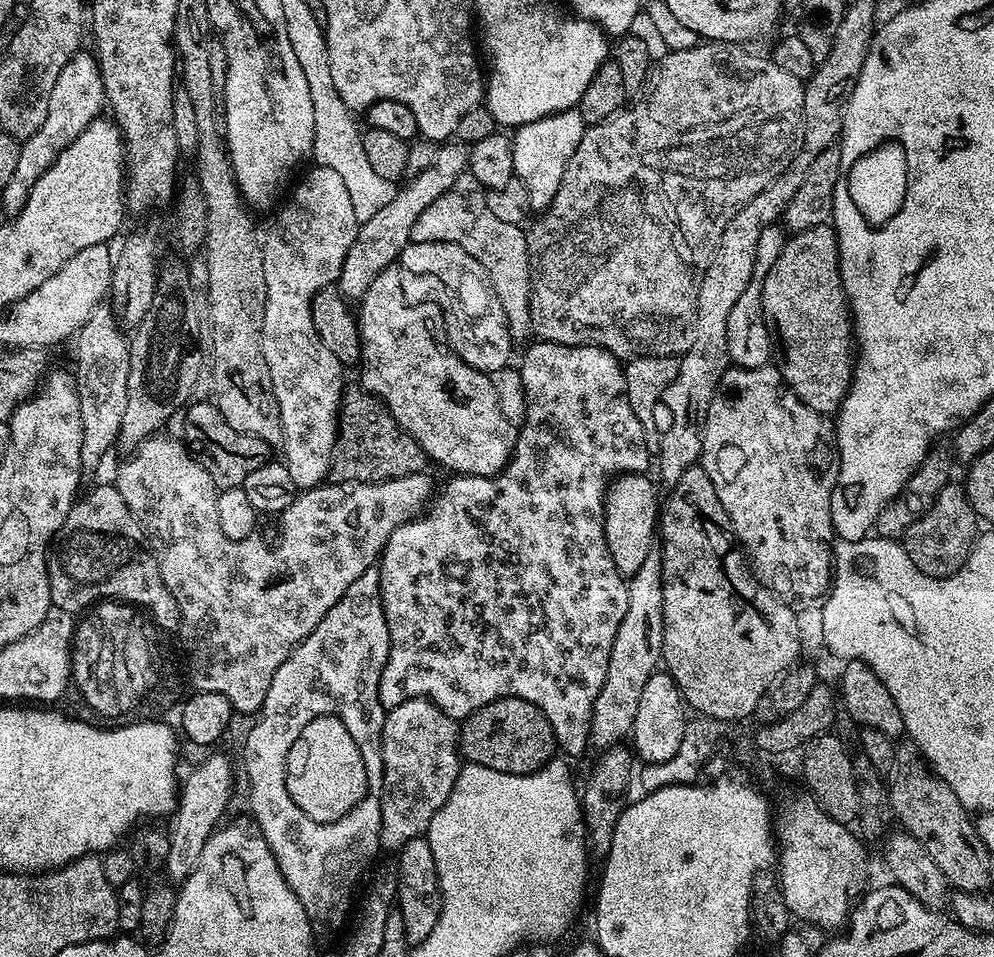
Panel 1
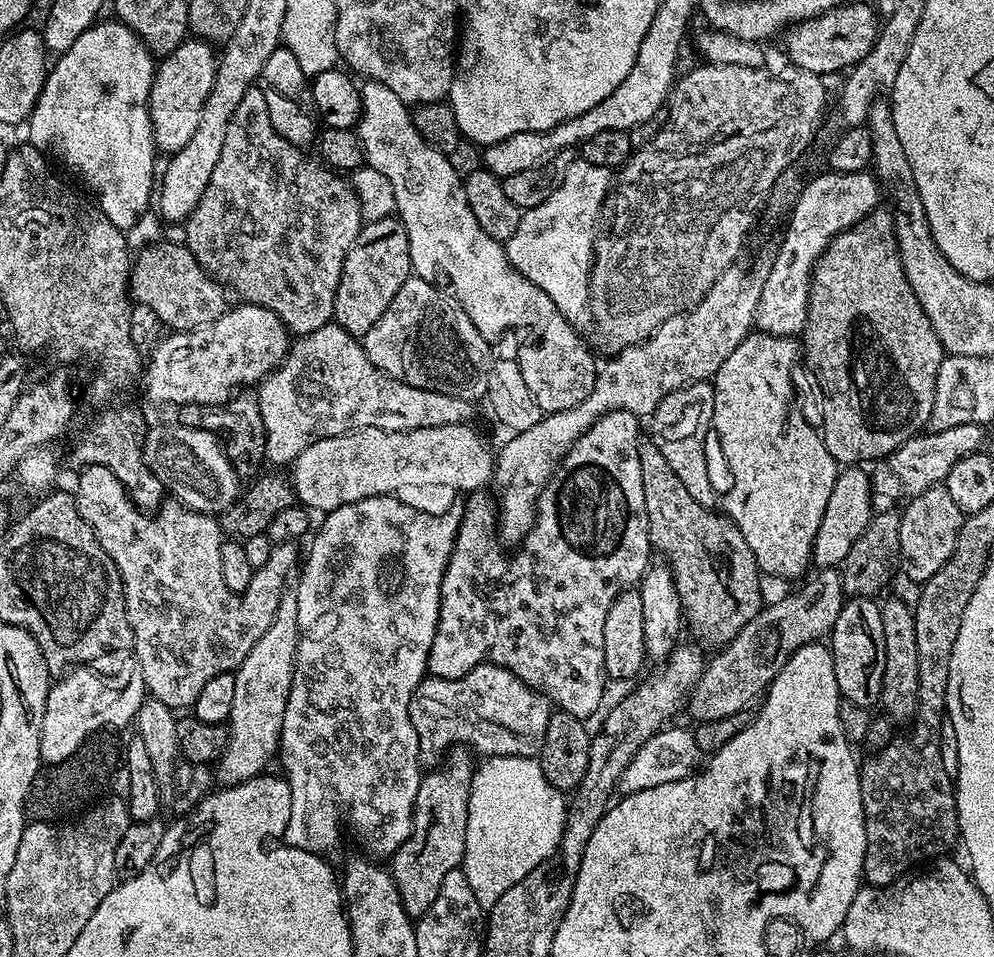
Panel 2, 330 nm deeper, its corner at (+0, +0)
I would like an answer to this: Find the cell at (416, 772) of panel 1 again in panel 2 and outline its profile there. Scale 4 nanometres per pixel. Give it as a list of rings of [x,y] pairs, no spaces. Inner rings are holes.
[[[479,664],[470,674],[457,680],[426,678],[416,687],[415,699],[418,710],[413,711],[412,721],[414,730],[418,730],[420,763],[424,766],[441,763],[453,743],[452,736],[456,742],[480,744],[484,754],[521,752],[525,756],[539,757],[544,751],[546,730],[554,711],[547,696],[533,692],[513,672],[497,664]],[[444,700],[456,700],[452,704],[452,728],[444,717]],[[519,736],[524,736],[521,744]]]

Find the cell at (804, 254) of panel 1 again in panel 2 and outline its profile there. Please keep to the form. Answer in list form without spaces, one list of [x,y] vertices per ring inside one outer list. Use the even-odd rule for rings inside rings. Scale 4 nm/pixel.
[[[877,206],[869,216],[862,218],[842,234],[838,234],[830,242],[830,246],[826,246],[824,253],[816,260],[808,291],[808,313],[802,333],[802,360],[808,363],[809,370],[816,375],[816,384],[820,387],[821,398],[824,399],[824,428],[822,427],[824,445],[826,450],[830,450],[837,465],[856,466],[864,462],[860,460],[878,461],[928,428],[928,419],[934,406],[938,366],[942,366],[945,355],[942,342],[938,342],[938,334],[934,334],[934,326],[930,326],[930,318],[926,318],[926,310],[922,310],[914,290],[910,290],[910,282],[906,282],[906,274],[902,270],[902,262],[896,249],[892,213],[887,207]]]

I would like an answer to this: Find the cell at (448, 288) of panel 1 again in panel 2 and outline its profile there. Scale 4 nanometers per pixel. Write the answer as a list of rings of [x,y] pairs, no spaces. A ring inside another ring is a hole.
[[[416,279],[402,282],[402,290],[398,290],[394,302],[386,306],[386,314],[382,314],[363,336],[365,354],[378,370],[415,388],[473,402],[483,401],[488,395],[490,342],[478,334],[478,326],[470,322],[457,297],[455,300],[439,292],[428,280]]]

